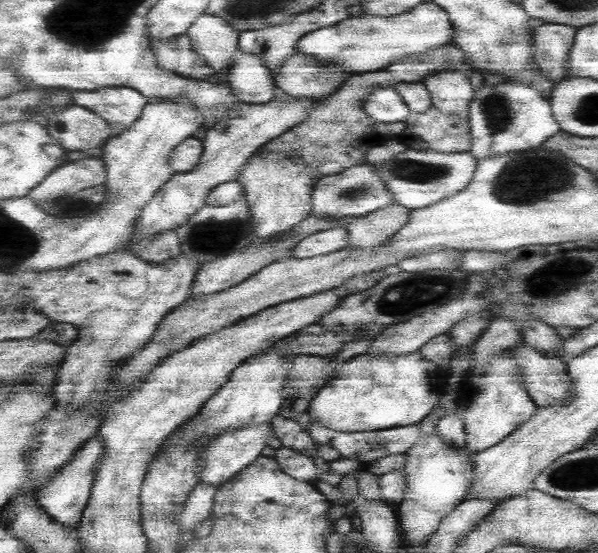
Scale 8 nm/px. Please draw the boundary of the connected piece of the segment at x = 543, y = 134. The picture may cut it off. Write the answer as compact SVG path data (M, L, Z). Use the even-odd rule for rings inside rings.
M500 83L486 85L474 93L470 103L468 121L472 127L472 157L476 161L488 157L502 157L508 153L524 153L542 147L544 141L562 131L554 117L552 103L544 99L536 89L522 83Z

